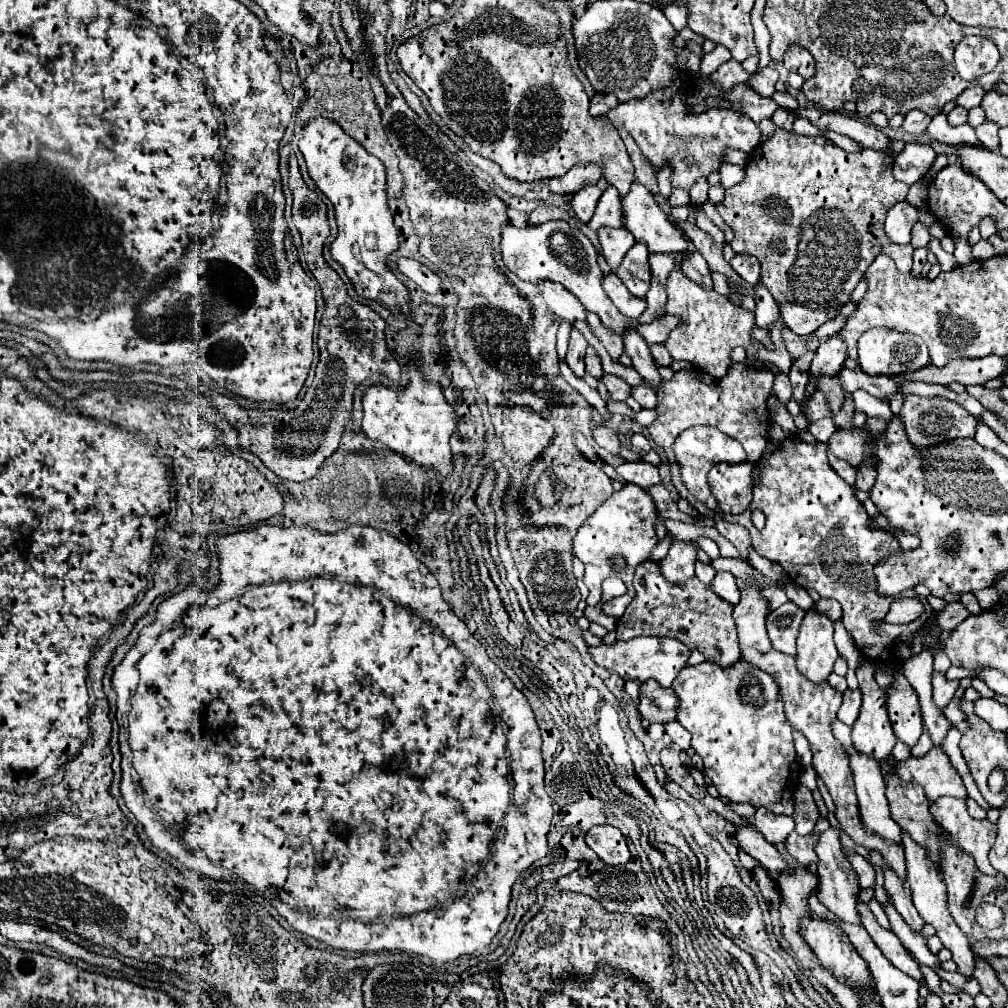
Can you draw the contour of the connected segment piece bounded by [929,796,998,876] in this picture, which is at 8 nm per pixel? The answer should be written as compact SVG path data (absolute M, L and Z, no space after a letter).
M940 797L930 805L929 810L936 822L950 832L956 846L976 860L976 866L982 874L998 874L988 860L990 846L996 838L996 824L990 820L970 818L966 799Z

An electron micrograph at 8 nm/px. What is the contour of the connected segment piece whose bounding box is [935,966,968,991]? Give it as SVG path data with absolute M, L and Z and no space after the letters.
M940 966L935 969L937 975L954 986L959 991L962 991L964 984L967 982L967 978L959 974L958 972L948 972L942 969Z

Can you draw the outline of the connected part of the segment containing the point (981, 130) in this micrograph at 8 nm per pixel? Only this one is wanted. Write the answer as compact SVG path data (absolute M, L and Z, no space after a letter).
M990 120L982 122L980 126L976 126L976 134L978 134L978 138L984 142L984 146L988 150L996 150L998 148L998 130L1000 130L1000 126L996 122L990 122Z

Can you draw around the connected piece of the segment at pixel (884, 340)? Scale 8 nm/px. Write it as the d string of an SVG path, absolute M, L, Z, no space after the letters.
M870 328L870 330L866 330L862 334L860 342L858 342L858 358L860 358L858 362L860 362L864 372L884 374L884 376L902 374L902 372L908 372L908 370L920 370L920 368L930 364L928 348L922 342L922 338L918 338L916 334L910 334L910 332L898 332L898 330L890 330L890 328Z

